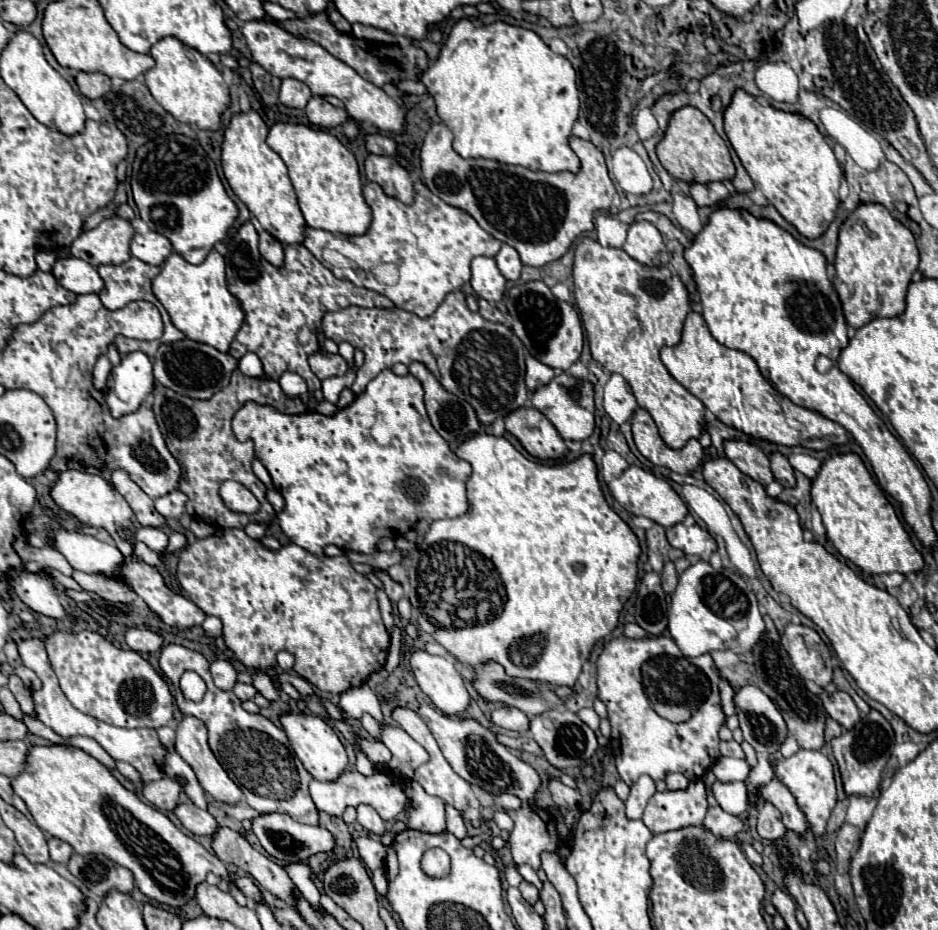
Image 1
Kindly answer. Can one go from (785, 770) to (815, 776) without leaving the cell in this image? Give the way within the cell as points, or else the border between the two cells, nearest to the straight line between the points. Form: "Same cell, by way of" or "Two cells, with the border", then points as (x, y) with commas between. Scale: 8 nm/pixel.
Same cell, by way of (800, 774)

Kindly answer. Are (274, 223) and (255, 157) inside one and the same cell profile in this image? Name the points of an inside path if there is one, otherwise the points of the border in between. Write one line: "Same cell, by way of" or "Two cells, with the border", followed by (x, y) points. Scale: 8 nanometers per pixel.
Same cell, by way of (273, 218)

